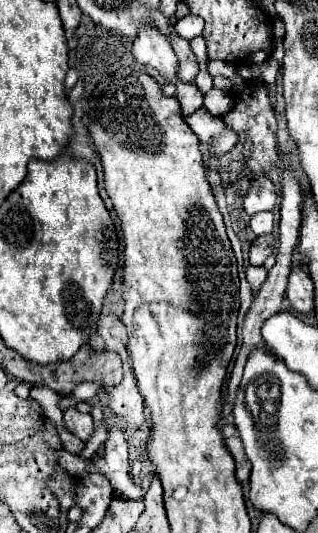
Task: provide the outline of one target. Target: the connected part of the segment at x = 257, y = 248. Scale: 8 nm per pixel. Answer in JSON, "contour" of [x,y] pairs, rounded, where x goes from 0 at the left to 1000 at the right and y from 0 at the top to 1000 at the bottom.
{"contour":[[[858,439],[808,443],[802,454],[789,458],[789,495],[796,499],[827,499],[833,484],[846,477],[858,477],[858,462],[865,462],[865,443]]]}

